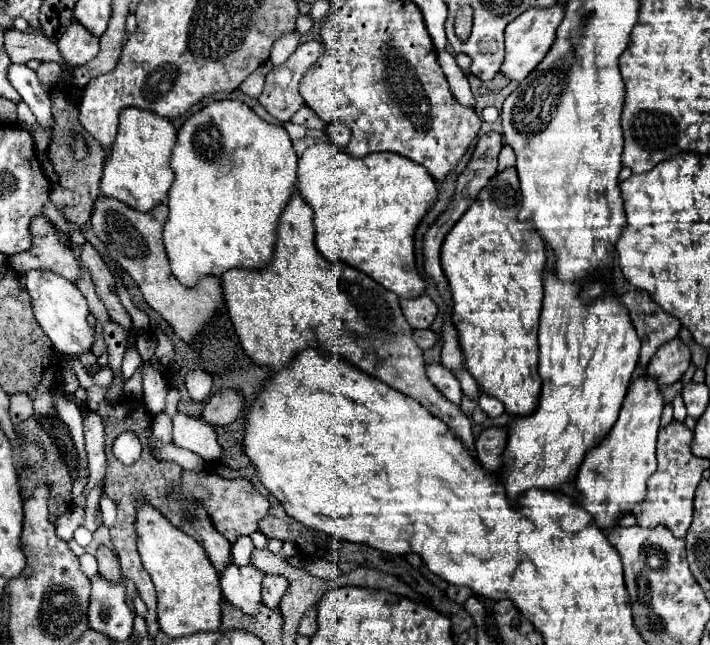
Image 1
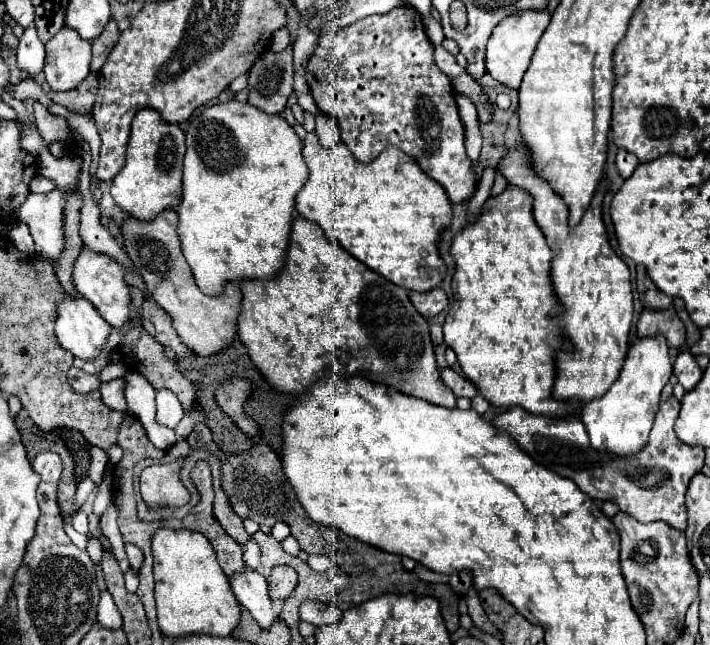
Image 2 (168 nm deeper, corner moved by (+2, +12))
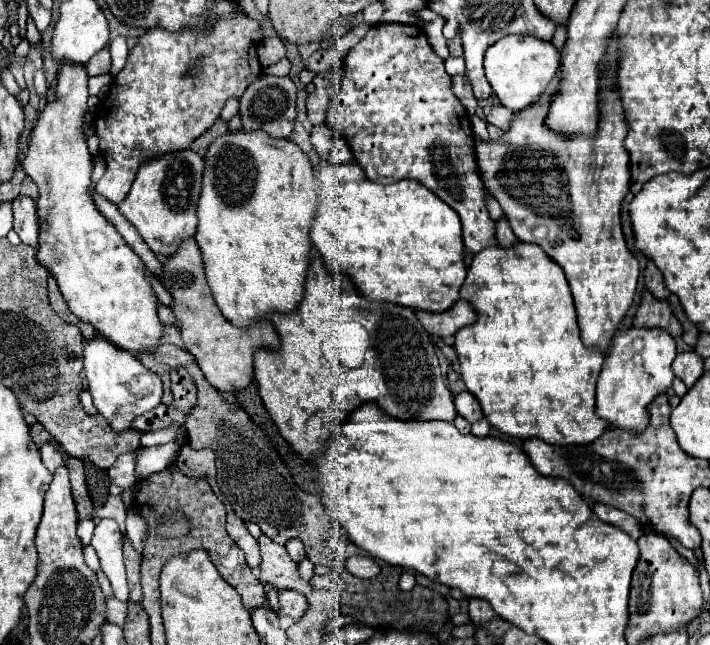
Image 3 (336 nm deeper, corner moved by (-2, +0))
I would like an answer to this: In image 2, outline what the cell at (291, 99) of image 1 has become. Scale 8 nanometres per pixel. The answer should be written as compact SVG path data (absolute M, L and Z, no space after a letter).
M287 48L283 52L267 50L249 70L249 104L267 112L267 114L279 114L289 100L289 94L293 92L293 50Z

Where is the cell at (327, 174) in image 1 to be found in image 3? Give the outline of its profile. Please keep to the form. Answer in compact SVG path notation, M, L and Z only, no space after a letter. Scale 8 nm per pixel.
M319 124L313 128L311 132L311 144L315 148L315 152L319 154L319 166L317 166L317 172L315 172L315 178L319 180L319 192L317 192L317 212L315 212L315 220L311 224L311 242L313 246L317 248L317 252L321 254L321 260L325 262L327 270L333 272L333 274L347 274L359 288L359 292L365 294L365 298L369 300L385 300L385 302L395 302L395 304L401 304L401 306L409 306L409 308L415 308L415 310L427 310L427 312L443 312L447 308L451 308L457 300L459 300L459 288L465 280L465 264L463 264L463 238L461 238L461 222L459 222L459 216L457 212L447 206L441 198L437 198L433 192L429 192L423 184L419 184L417 180L397 180L393 184L373 184L365 178L363 170L355 164L355 162L347 162L347 164L331 164L327 158L331 154L331 128L327 124Z

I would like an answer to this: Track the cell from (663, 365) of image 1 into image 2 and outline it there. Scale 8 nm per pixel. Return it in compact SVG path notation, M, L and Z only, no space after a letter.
M675 308L665 312L641 312L637 320L637 336L657 336L663 334L671 348L681 348L685 344L685 326L679 320Z

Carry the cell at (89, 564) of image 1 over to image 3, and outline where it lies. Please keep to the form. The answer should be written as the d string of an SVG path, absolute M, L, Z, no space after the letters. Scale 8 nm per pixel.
M112 596L106 599L106 609L106 619L122 628L127 616L127 603Z

